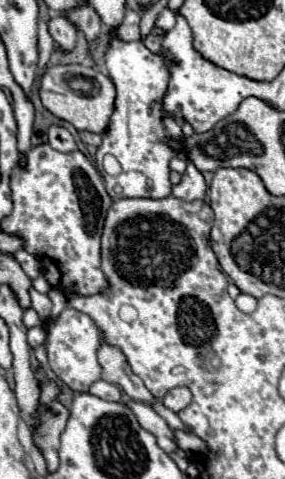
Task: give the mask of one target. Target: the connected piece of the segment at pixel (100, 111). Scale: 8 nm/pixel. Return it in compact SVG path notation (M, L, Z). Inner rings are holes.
M68 64L68 66L50 66L46 74L42 76L42 86L40 86L40 98L42 104L60 120L70 122L76 130L84 132L94 132L94 134L104 134L108 130L108 120L112 116L114 100L116 100L116 88L110 80L110 76L88 68L80 64ZM82 78L86 82L84 92L78 88L70 86L70 80Z

